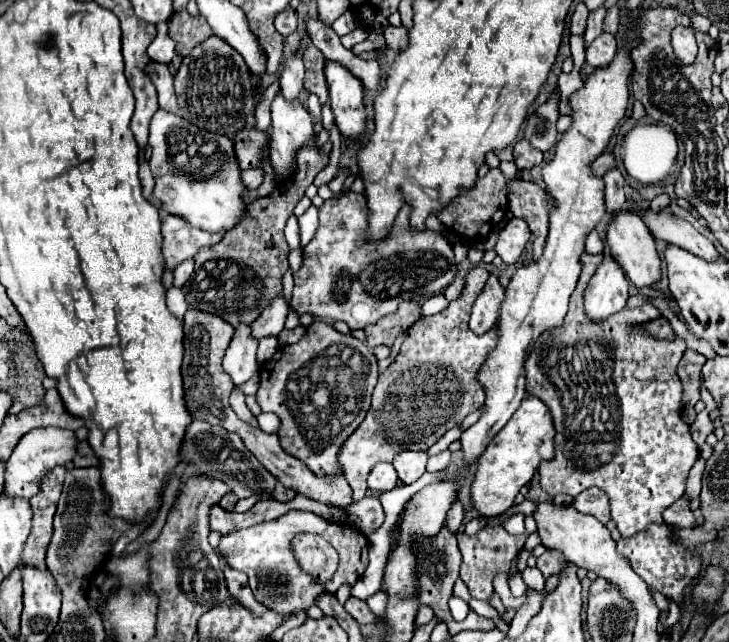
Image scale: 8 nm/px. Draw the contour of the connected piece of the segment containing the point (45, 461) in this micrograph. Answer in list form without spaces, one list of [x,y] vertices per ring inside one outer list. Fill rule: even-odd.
[[[43,428],[39,430],[39,438],[31,434],[23,436],[15,446],[11,458],[7,460],[7,470],[5,470],[7,492],[21,498],[33,498],[39,492],[41,478],[43,474],[47,474],[47,470],[71,462],[71,458],[75,456],[75,444],[77,444],[75,434],[71,430],[61,430],[61,428]]]

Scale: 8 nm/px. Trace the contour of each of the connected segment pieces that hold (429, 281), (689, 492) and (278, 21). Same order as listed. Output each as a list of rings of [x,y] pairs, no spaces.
[[[347,192],[325,200],[319,208],[317,234],[305,246],[303,264],[295,272],[291,310],[299,316],[307,312],[327,320],[343,320],[349,328],[363,330],[395,312],[401,302],[423,302],[429,294],[449,286],[457,274],[453,246],[439,232],[409,230],[409,212],[409,206],[401,208],[387,240],[367,242],[367,202],[363,194]]]
[[[699,456],[697,462],[693,464],[691,472],[689,472],[689,478],[687,478],[687,490],[685,490],[685,496],[689,500],[697,498],[699,492],[701,492],[701,474],[703,474],[703,468],[705,468],[705,460]]]
[[[287,6],[285,10],[281,10],[277,16],[275,16],[275,28],[283,34],[283,36],[289,36],[291,32],[295,32],[297,28],[297,14],[291,6]]]

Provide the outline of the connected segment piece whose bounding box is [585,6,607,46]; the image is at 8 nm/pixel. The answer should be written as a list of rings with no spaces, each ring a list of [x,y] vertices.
[[[599,6],[597,10],[589,12],[589,20],[587,20],[587,30],[585,30],[585,46],[589,46],[599,34],[603,34],[603,18],[605,18],[605,6]]]

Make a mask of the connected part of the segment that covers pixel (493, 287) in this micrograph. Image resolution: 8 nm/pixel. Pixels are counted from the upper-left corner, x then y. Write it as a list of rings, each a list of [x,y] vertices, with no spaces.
[[[493,272],[489,276],[483,292],[479,294],[479,298],[473,304],[469,328],[475,334],[485,334],[487,330],[491,330],[495,326],[495,318],[499,314],[499,306],[503,302],[503,294],[505,294],[505,288],[499,284],[497,274]]]

